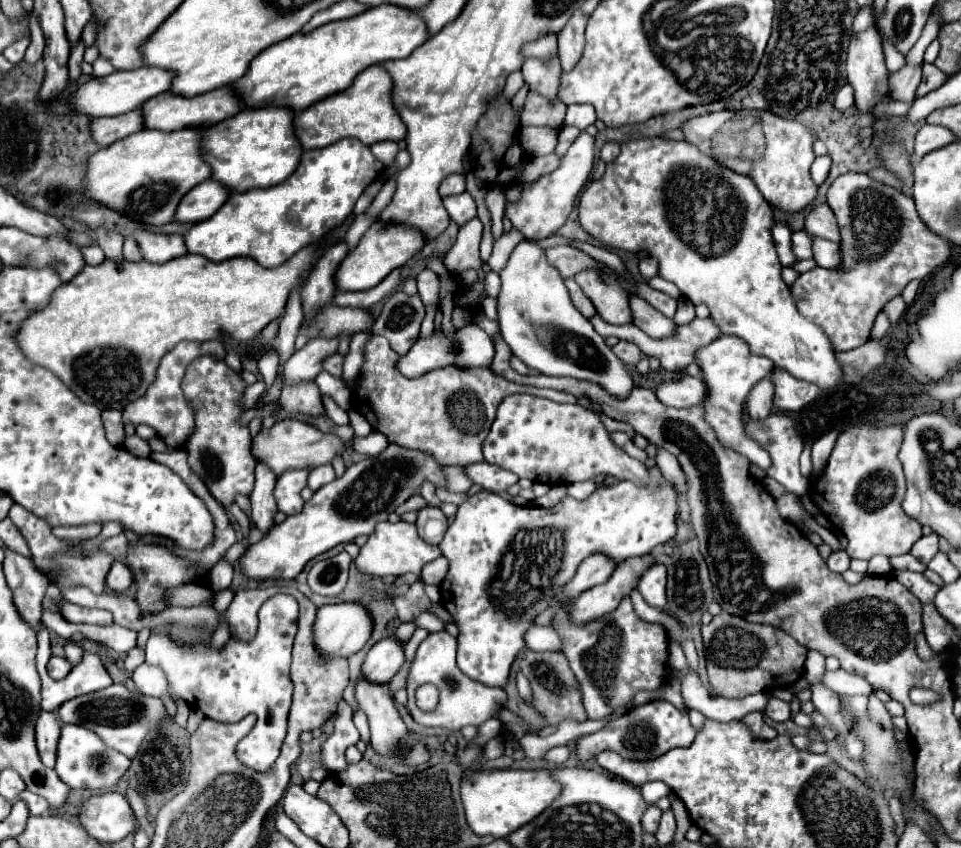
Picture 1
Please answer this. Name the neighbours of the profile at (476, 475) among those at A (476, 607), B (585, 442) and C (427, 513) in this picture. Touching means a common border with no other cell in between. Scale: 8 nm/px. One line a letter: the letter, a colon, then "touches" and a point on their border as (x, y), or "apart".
A: touches (490, 491)
B: touches (502, 467)
C: apart

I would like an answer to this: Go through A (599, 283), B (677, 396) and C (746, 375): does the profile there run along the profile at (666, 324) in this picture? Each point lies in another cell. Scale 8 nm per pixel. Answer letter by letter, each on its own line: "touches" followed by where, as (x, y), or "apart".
A: touches (630, 308)
B: apart
C: apart

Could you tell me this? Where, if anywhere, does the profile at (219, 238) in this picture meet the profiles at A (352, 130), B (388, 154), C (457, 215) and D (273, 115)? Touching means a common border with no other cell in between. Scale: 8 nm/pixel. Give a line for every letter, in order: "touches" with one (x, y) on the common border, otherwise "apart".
A: touches (338, 140)
B: touches (376, 158)
C: apart
D: touches (274, 184)

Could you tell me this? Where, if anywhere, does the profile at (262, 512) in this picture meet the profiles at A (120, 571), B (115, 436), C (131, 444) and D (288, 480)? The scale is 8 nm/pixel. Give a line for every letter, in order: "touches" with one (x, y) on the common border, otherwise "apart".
A: apart
B: apart
C: apart
D: touches (273, 493)

